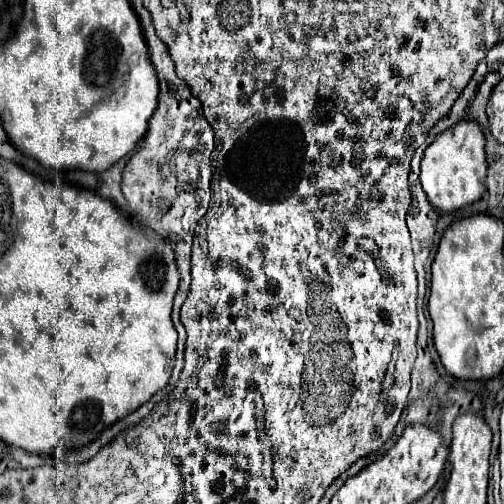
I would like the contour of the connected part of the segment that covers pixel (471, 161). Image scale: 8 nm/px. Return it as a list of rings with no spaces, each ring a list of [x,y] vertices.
[[[459,121],[443,131],[423,153],[421,159],[421,187],[433,205],[441,213],[457,211],[481,199],[487,189],[487,159],[485,137],[475,121]]]

